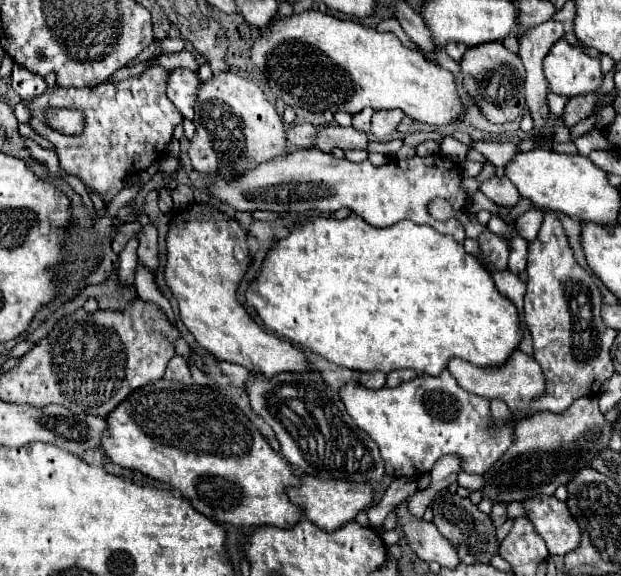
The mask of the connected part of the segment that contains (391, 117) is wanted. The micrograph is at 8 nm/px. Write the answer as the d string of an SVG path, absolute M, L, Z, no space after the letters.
M390 109L390 111L376 111L372 117L372 135L378 139L390 137L396 131L396 125L404 119L404 113L400 109Z

